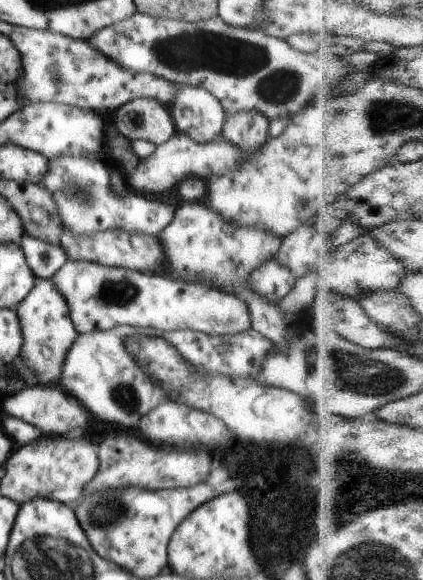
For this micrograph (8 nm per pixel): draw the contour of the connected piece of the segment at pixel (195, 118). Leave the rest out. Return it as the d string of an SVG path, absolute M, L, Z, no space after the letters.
M189 84L179 85L169 111L176 132L193 138L197 144L213 142L222 135L226 112L208 90Z

